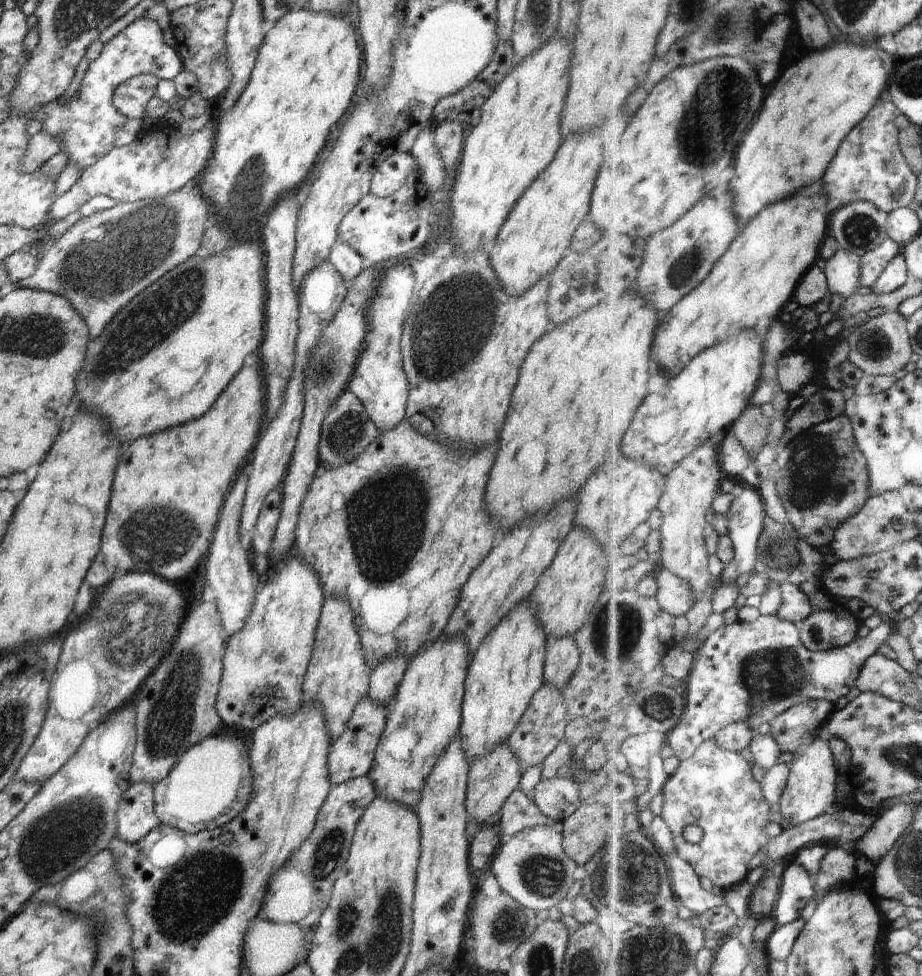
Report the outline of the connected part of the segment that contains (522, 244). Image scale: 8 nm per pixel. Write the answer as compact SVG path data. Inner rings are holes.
M600 130L570 136L507 216L492 248L488 248L491 265L506 294L518 296L527 291L539 279L551 274L570 249L574 231L588 220L590 194L602 160L600 144Z

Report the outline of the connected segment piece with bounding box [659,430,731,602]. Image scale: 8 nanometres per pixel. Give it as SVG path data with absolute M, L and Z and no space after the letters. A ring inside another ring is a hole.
M731 430L722 431L716 437L710 439L703 447L700 447L694 454L685 458L668 476L667 485L664 496L661 498L659 507L663 510L665 523L661 528L662 534L662 561L661 569L674 571L674 574L685 578L693 586L696 594L696 602L701 599L705 592L713 586L717 585L716 576L710 572L710 553L707 546L707 533L709 529L708 512L713 508L714 499L721 492L721 484L724 480L724 470L721 465L721 446L727 439Z

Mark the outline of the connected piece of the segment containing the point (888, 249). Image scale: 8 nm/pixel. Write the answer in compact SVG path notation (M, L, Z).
M890 237L876 250L867 252L862 257L862 288L872 288L876 285L889 264L902 252L904 245Z

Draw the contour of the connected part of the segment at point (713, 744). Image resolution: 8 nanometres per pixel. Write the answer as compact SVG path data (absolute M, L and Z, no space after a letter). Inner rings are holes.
M714 740L706 741L702 750L687 761L681 762L678 770L670 777L666 786L666 804L664 804L664 820L672 828L672 833L678 844L678 852L684 860L694 864L700 876L706 876L711 882L727 890L729 887L741 884L750 874L752 858L767 848L772 838L766 834L766 826L772 821L773 806L766 798L762 781L756 780L752 774L751 762L741 753L726 750ZM696 824L703 828L704 838L697 844L686 840L684 830Z

